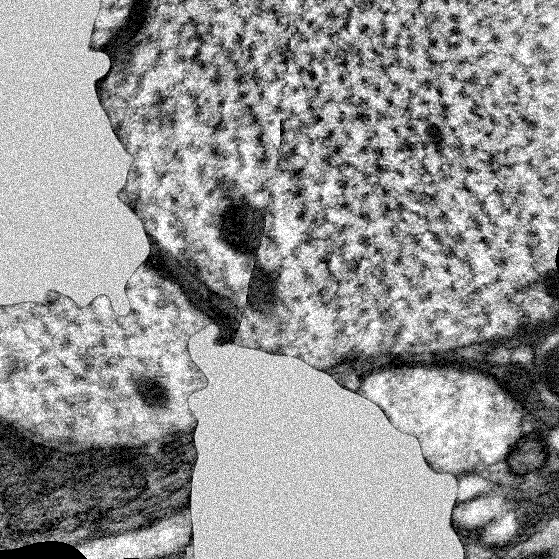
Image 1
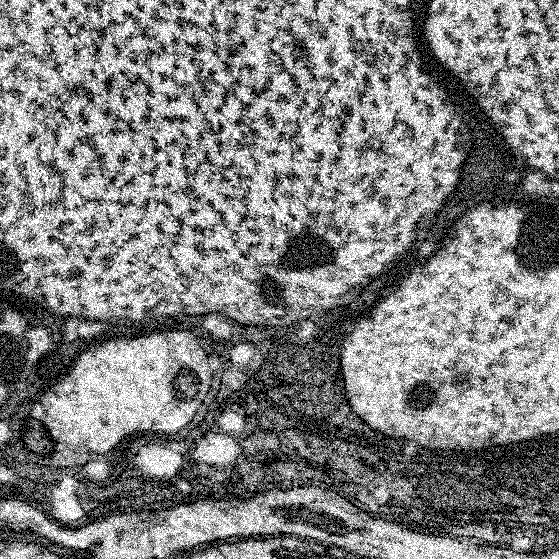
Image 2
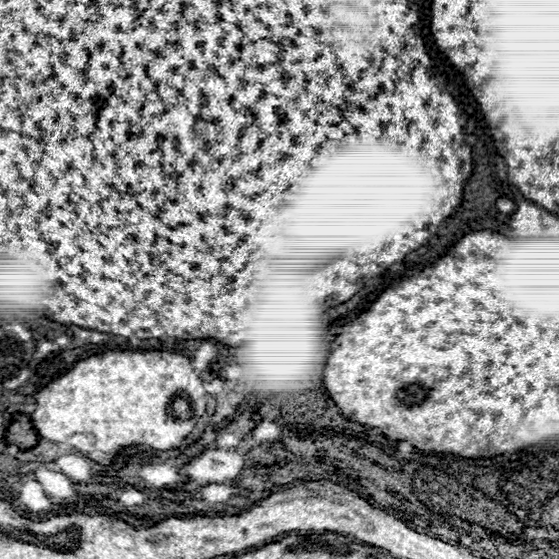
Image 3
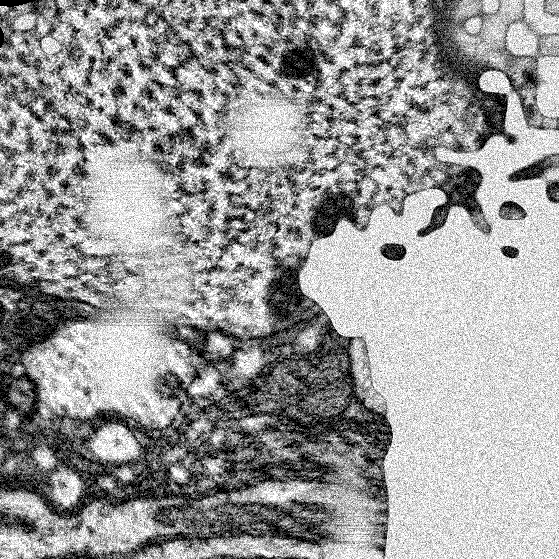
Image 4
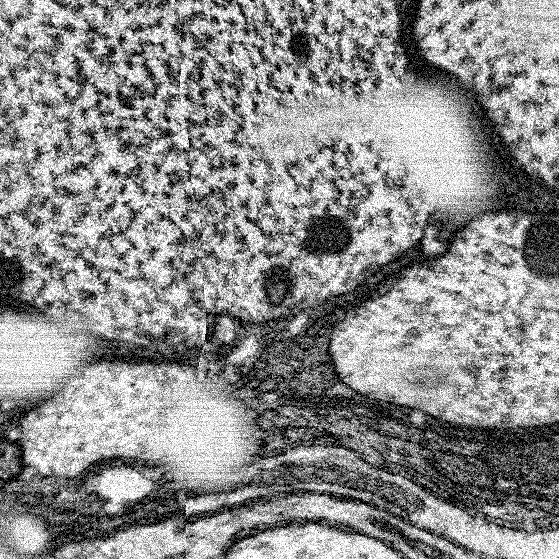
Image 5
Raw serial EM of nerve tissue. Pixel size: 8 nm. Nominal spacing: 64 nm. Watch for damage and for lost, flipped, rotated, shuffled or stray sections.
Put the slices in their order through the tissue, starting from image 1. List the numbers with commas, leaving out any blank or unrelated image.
1, 3, 2, 5, 4

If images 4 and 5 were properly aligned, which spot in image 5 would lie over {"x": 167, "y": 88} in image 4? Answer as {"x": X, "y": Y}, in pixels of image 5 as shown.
{"x": 189, "y": 53}

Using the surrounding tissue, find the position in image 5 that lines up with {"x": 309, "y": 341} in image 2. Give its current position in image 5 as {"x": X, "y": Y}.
{"x": 300, "y": 335}

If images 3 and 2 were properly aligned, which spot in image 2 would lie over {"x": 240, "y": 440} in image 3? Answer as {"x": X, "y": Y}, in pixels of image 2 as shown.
{"x": 246, "y": 425}

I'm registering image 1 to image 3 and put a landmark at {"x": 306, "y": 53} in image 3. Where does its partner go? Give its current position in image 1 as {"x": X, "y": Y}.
{"x": 268, "y": 27}

